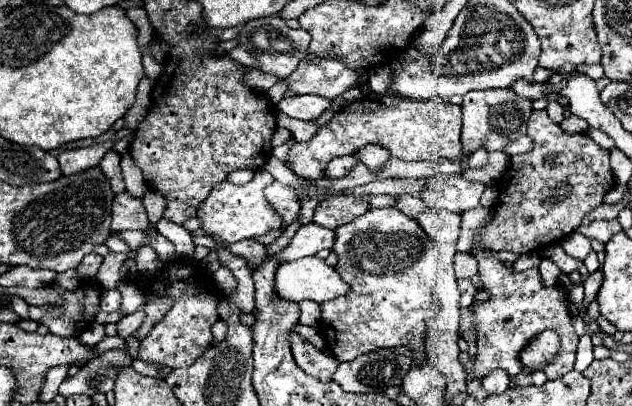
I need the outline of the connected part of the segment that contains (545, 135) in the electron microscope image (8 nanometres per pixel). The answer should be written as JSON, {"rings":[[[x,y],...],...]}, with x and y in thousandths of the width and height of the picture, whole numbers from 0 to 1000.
{"rings":[[[864,271],[842,276],[835,296],[835,335],[845,345],[845,369],[835,379],[810,384],[807,414],[801,419],[801,433],[788,448],[791,488],[788,512],[782,522],[782,537],[772,557],[766,557],[747,596],[763,596],[775,616],[804,616],[816,626],[832,621],[851,621],[867,601],[892,591],[902,571],[908,571],[927,527],[943,517],[953,502],[953,488],[962,468],[968,468],[972,433],[965,419],[965,374],[949,365],[930,330],[899,330],[883,305],[877,305]]]}

